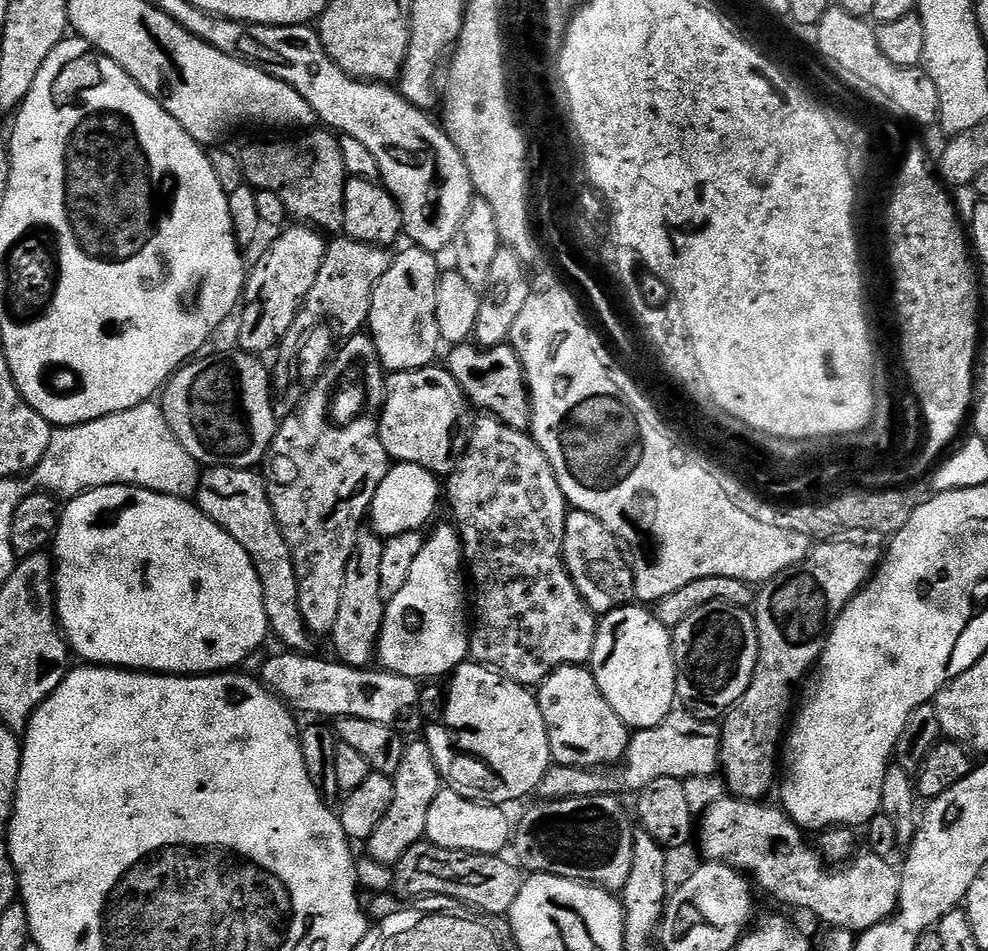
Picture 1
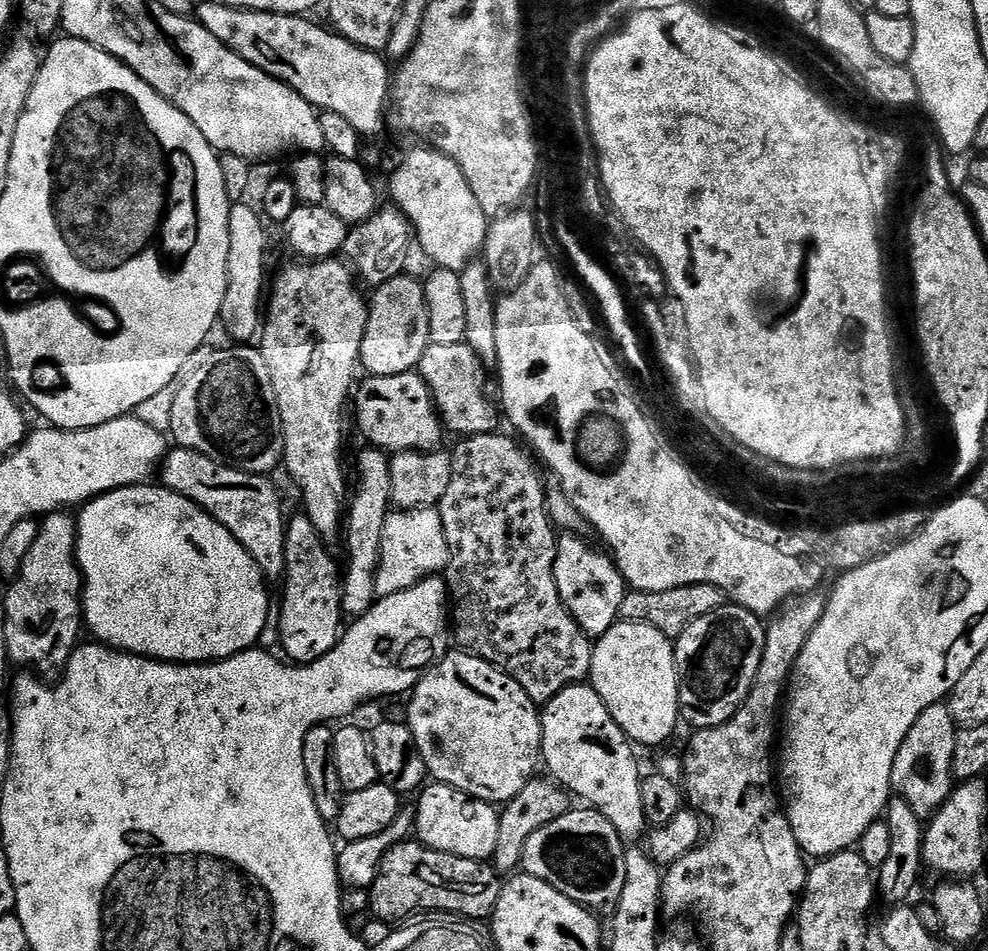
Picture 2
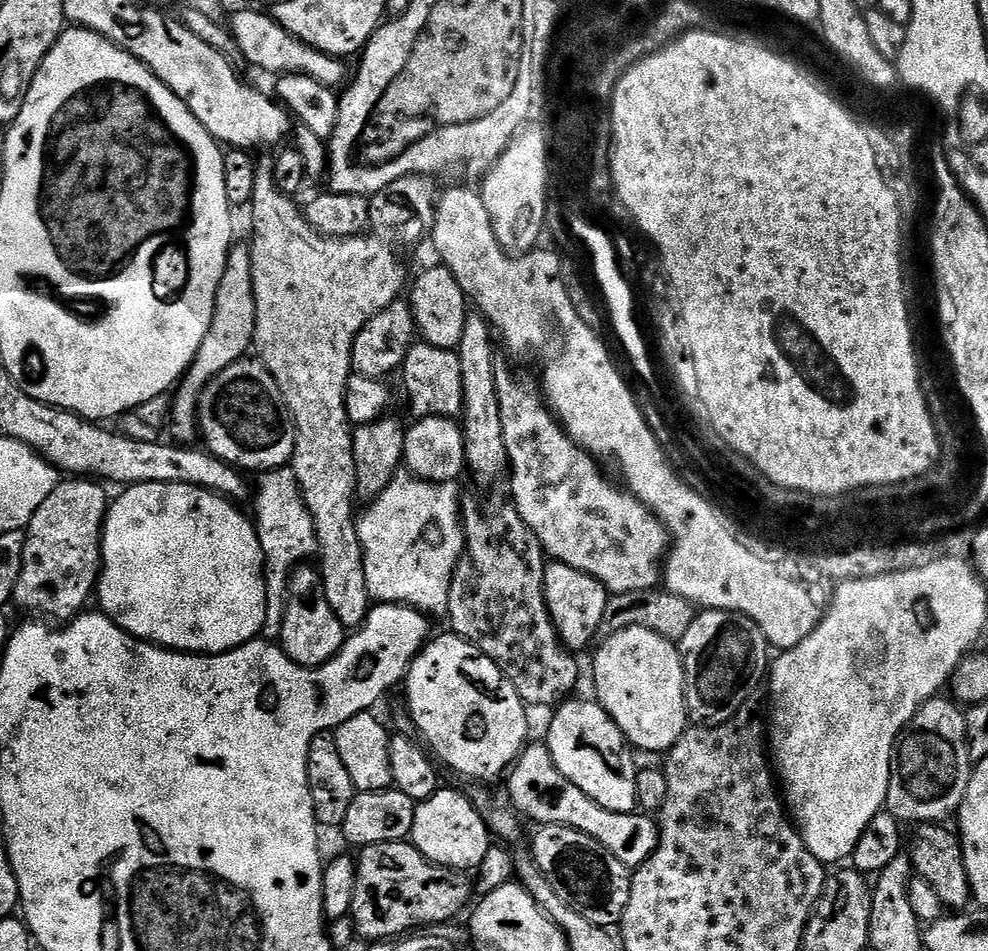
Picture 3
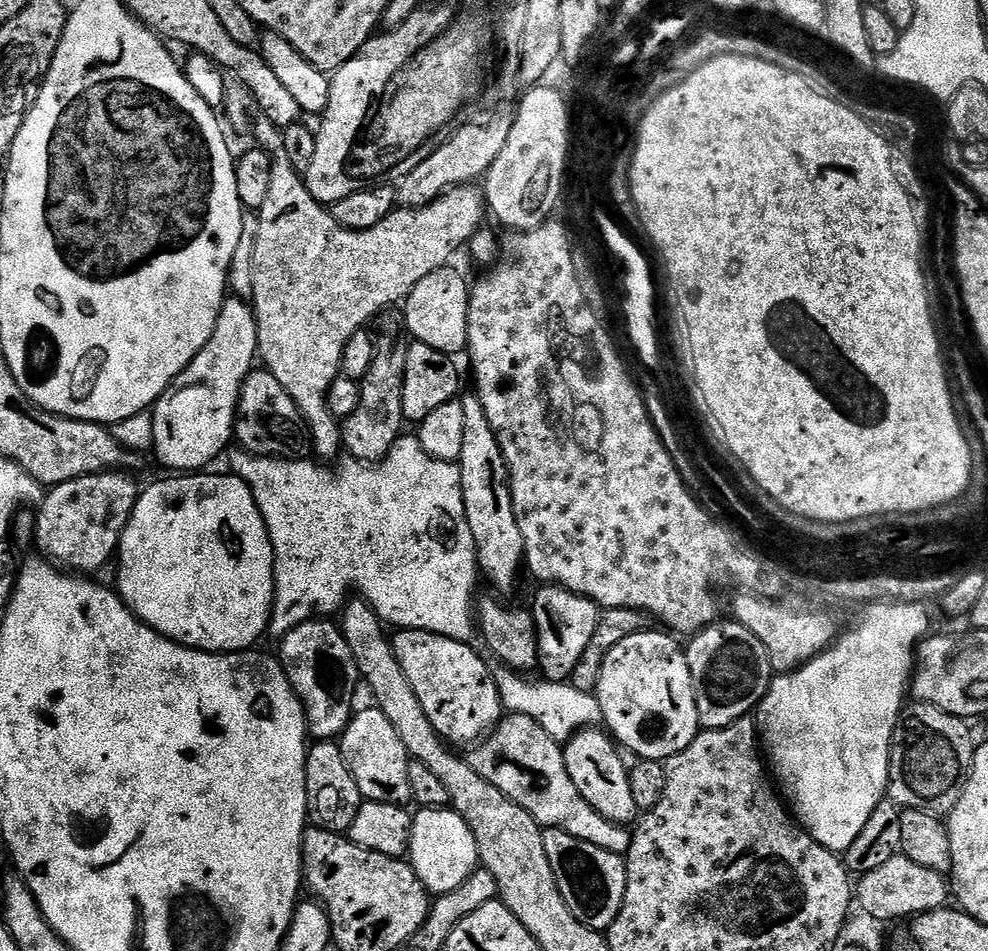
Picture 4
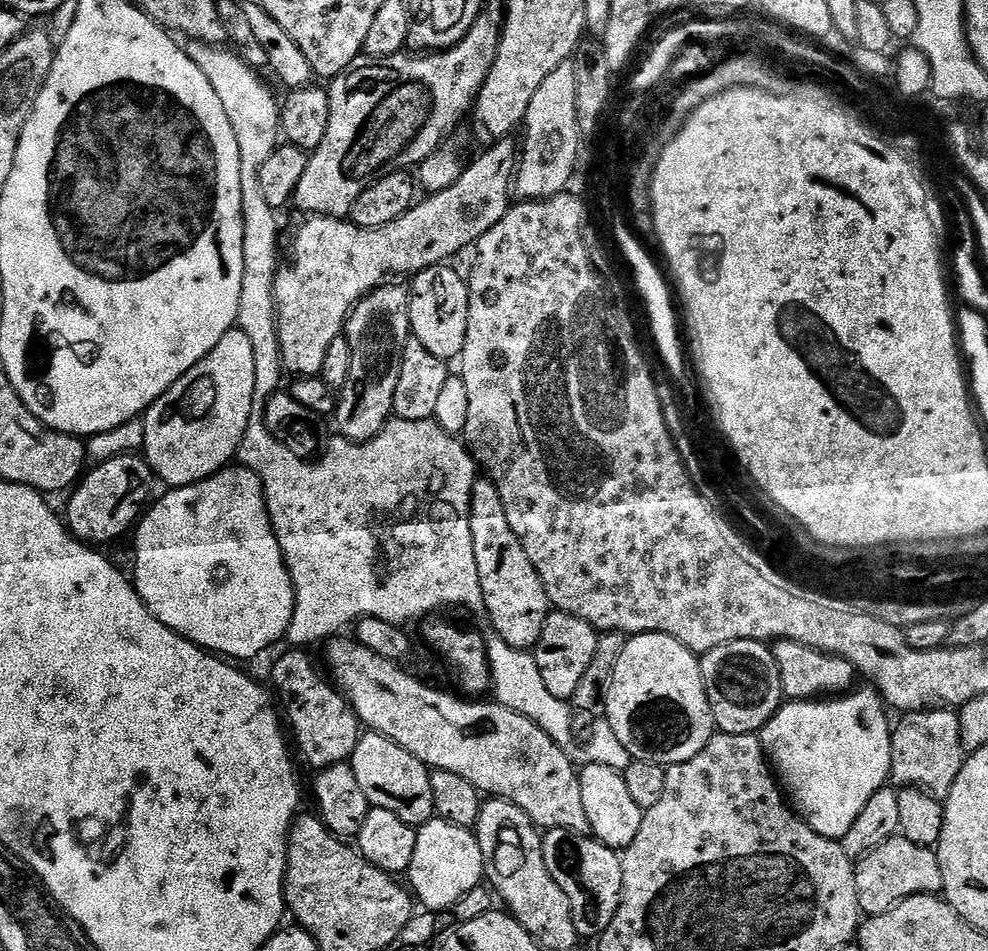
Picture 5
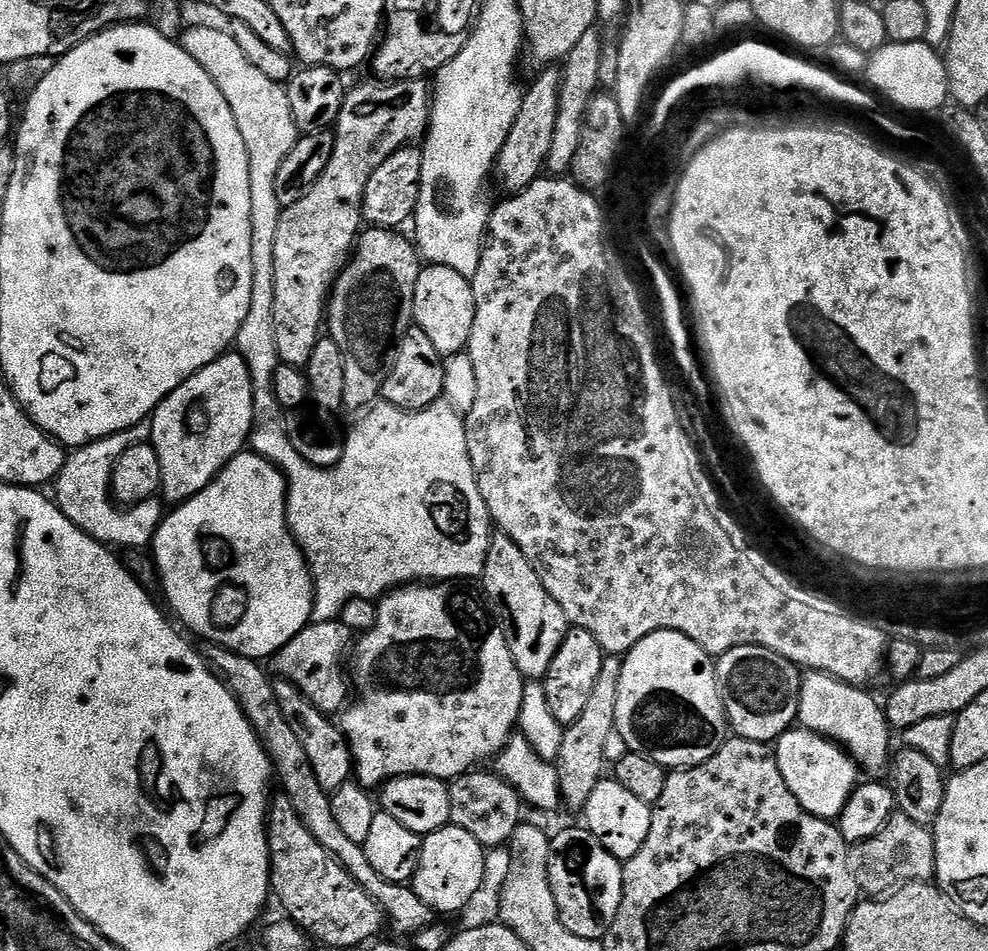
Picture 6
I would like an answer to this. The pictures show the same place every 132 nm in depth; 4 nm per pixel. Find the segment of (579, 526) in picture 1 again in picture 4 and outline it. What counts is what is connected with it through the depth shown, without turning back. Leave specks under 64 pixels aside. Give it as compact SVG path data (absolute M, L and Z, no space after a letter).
M544 586L539 590L541 592L530 603L538 642L538 672L551 683L563 684L571 681L574 666L578 666L582 659L594 630L598 630L602 609L593 600L582 598L565 588Z

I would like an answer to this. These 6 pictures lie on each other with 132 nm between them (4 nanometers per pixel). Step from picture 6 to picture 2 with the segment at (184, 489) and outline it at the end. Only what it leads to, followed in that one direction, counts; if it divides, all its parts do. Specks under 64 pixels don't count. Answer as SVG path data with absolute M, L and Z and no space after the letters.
M236 202L229 207L228 210L228 229L230 230L230 258L228 259L228 285L226 286L226 298L222 298L222 310L220 311L220 319L219 323L224 324L224 328L229 332L230 335L233 336L233 341L236 342L252 342L257 339L258 333L262 328L262 301L266 296L266 284L264 288L264 263L268 260L268 232L264 229L264 224L266 225L266 220L263 215L259 211L256 212L254 209L248 205L248 202Z

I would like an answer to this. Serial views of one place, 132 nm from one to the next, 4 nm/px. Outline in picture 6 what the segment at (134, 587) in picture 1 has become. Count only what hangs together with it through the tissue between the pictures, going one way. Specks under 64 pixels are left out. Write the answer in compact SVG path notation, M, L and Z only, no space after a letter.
M254 451L239 452L201 492L194 494L183 504L175 505L165 515L150 545L150 556L156 566L159 587L164 587L164 596L172 607L171 615L177 621L180 619L190 631L197 632L202 638L201 641L220 644L223 648L229 648L246 658L264 662L275 656L278 650L282 650L282 646L286 646L286 642L290 642L290 638L301 632L312 619L312 574L308 571L308 561L304 559L304 553L297 546L296 539L288 528L288 481L281 469Z

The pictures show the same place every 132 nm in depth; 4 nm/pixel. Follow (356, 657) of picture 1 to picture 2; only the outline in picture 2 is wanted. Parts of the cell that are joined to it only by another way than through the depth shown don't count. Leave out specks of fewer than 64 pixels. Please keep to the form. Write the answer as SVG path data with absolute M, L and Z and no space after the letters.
M365 447L365 452L356 460L354 491L346 508L346 536L348 532L348 568L342 572L340 606L348 618L365 616L376 603L376 572L380 569L382 530L386 530L388 513L392 502L392 461L389 453L381 448Z

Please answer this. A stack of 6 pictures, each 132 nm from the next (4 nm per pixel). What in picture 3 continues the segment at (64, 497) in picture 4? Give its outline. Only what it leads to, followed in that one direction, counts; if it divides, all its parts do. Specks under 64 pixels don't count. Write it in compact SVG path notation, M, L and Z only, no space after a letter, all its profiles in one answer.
M68 478L57 484L50 498L38 506L26 529L26 554L22 578L16 587L15 607L53 616L59 622L71 622L87 605L84 603L91 596L93 599L102 567L104 520L110 507L110 496L103 487L103 483L92 478Z

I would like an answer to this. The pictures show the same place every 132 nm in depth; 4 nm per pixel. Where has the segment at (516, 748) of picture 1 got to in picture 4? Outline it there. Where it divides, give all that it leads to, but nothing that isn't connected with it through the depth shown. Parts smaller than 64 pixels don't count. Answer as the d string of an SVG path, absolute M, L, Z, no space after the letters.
M406 628L397 631L391 637L392 649L398 658L398 666L406 674L410 686L414 686L414 694L418 694L418 702L422 702L422 710L426 710L426 718L430 726L434 726L436 733L449 745L468 744L472 746L481 738L488 735L505 715L504 704L498 694L496 677L493 669L484 665L484 660L471 647L471 643L462 640L451 640L433 632L423 632Z

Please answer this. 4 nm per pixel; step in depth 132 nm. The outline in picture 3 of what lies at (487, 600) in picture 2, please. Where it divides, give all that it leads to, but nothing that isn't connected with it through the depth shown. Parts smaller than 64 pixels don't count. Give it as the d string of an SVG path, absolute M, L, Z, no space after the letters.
M463 497L464 553L460 555L452 575L446 620L452 623L451 631L455 635L482 650L482 654L486 654L486 658L490 658L490 662L506 674L525 705L533 709L544 708L547 704L556 706L575 693L572 691L580 680L580 664L576 661L579 659L560 641L546 606L544 547L538 542L534 530L530 530L530 526L522 520L516 505L512 502L506 504L505 508L492 508L488 512L487 506L478 497Z

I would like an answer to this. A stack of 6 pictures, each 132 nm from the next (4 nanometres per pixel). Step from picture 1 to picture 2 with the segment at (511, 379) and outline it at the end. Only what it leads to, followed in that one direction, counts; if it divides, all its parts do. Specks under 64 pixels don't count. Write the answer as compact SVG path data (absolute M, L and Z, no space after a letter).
M429 344L426 354L422 354L418 371L421 378L430 386L440 419L444 421L444 427L449 433L457 432L457 437L467 438L490 434L501 427L501 413L488 397L489 369L480 355L470 350L468 344L454 346Z

